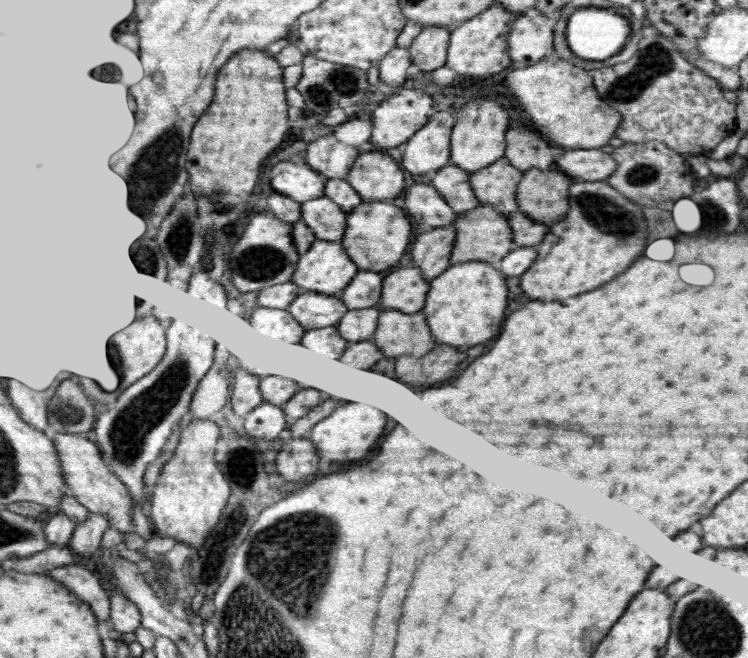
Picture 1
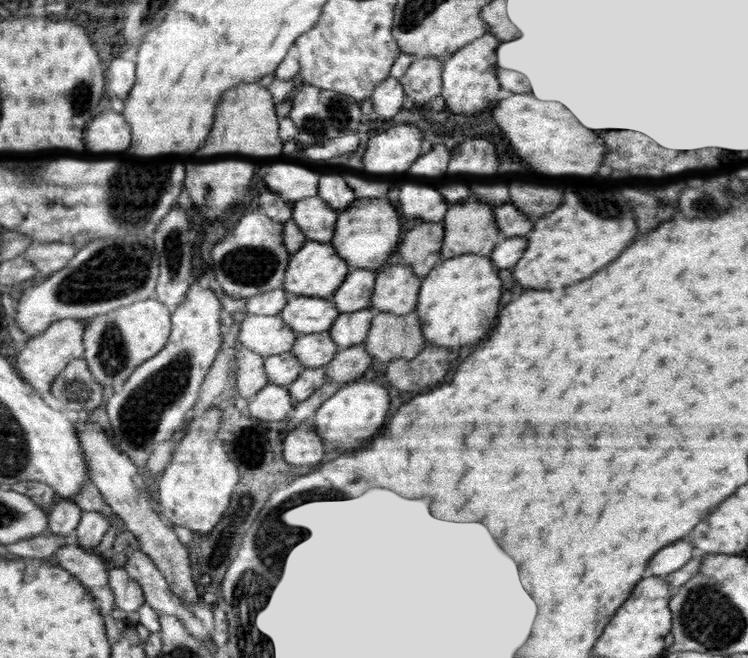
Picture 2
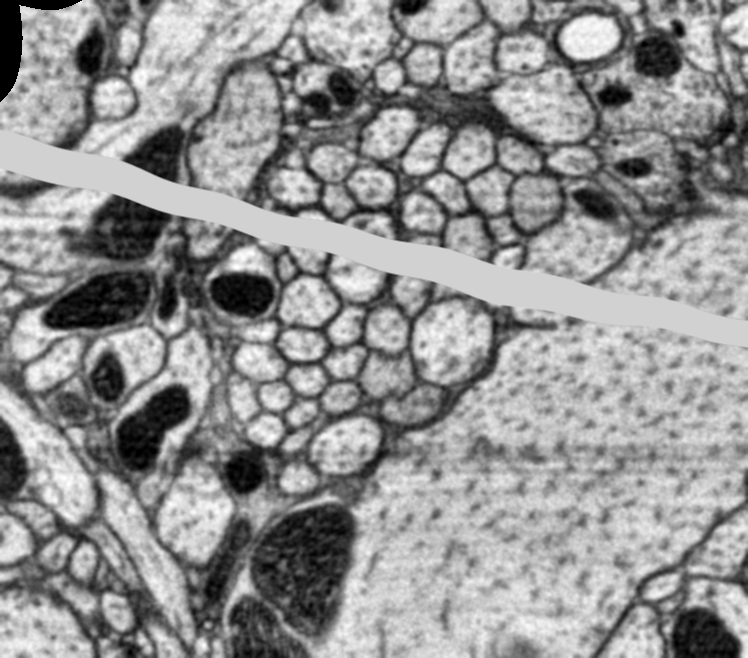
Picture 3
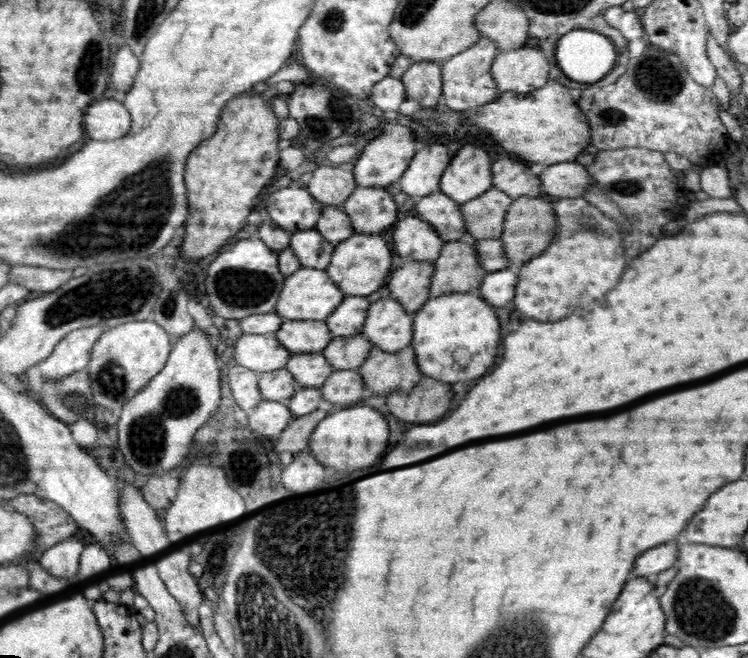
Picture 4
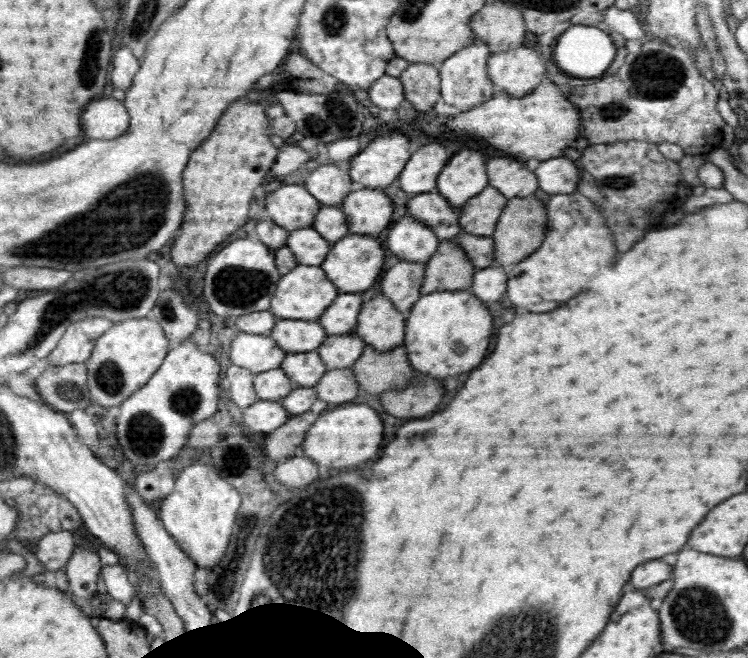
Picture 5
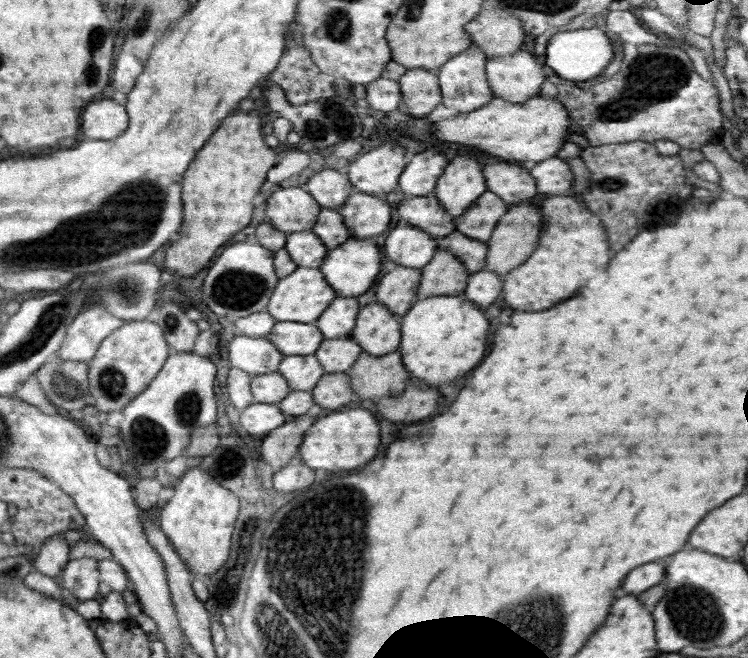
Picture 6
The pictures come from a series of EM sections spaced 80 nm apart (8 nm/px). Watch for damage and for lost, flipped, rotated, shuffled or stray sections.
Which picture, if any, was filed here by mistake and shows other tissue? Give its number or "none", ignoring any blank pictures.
none

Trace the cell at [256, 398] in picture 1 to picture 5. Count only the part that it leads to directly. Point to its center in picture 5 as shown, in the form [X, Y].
[241, 381]

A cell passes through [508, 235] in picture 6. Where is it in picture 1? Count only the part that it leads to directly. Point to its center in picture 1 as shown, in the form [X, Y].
[543, 196]

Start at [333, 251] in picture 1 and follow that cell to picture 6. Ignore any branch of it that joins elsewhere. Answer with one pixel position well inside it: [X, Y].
[303, 297]

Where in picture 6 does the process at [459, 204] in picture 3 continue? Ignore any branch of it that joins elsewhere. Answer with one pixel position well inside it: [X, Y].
[426, 212]

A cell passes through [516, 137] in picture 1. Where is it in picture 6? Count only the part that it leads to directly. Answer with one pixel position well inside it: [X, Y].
[510, 183]

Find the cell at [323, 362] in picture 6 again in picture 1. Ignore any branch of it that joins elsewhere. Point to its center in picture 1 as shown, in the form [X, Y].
[357, 326]

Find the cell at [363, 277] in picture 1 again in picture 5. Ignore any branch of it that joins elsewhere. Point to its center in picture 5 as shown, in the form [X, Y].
[341, 317]

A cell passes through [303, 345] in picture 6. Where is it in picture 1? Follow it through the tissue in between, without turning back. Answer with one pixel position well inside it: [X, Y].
[312, 311]

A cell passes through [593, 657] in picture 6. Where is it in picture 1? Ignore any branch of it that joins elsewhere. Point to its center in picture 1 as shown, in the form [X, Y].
[632, 646]

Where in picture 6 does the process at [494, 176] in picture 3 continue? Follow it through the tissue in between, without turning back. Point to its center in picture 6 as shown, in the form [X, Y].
[479, 220]

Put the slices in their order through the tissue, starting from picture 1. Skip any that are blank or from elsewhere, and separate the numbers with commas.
1, 2, 3, 4, 5, 6

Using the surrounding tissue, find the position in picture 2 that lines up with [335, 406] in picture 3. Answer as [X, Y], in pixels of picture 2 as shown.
[339, 378]

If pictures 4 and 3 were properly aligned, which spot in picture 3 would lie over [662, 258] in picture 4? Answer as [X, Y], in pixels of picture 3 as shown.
[664, 235]

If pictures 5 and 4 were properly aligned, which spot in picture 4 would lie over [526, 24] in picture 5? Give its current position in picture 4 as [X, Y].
[528, 28]

